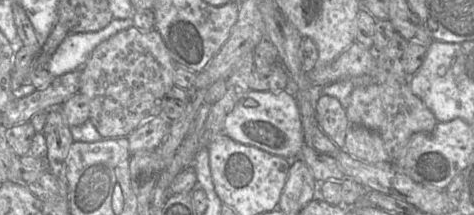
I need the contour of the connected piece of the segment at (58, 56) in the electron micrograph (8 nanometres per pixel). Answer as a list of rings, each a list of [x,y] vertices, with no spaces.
[[[113,18],[106,27],[98,31],[69,33],[59,44],[45,68],[54,77],[80,69],[101,42],[132,25],[132,18]]]

